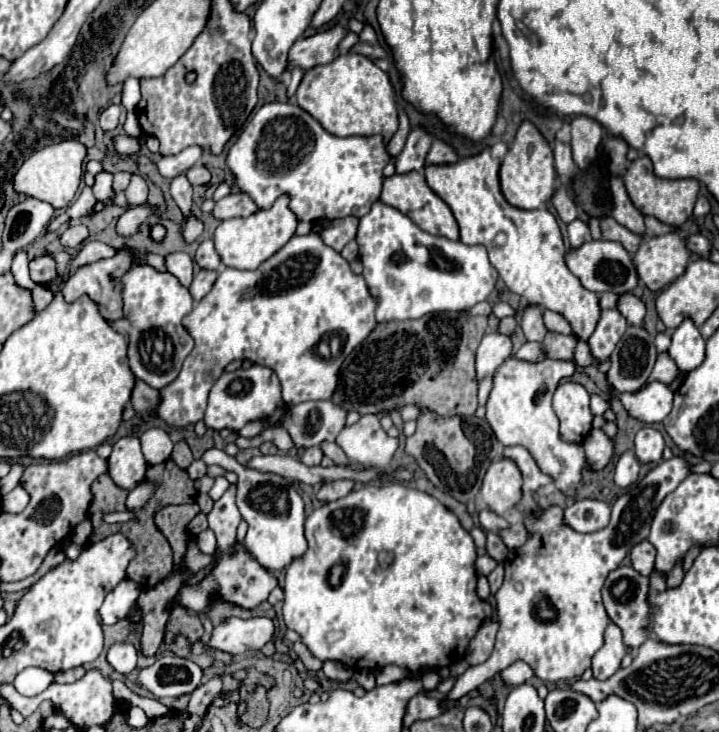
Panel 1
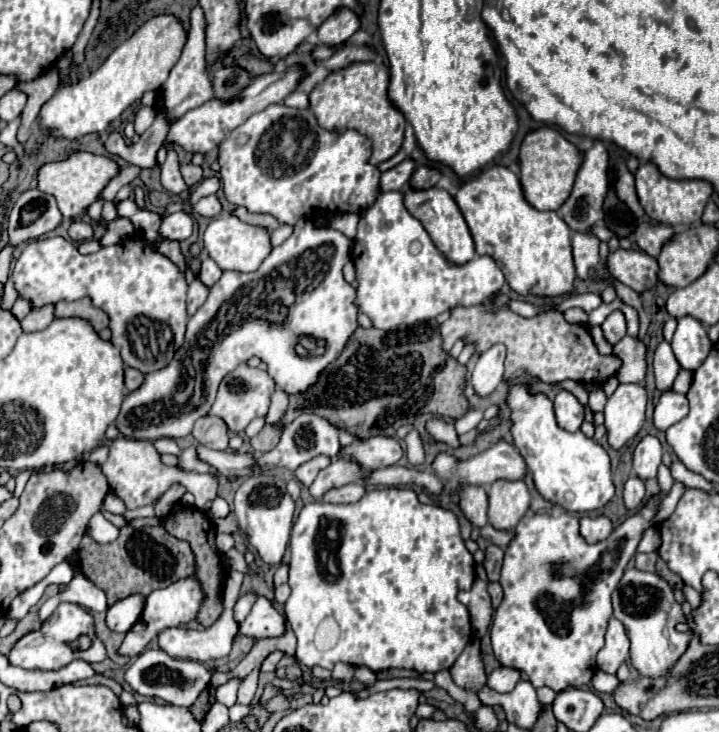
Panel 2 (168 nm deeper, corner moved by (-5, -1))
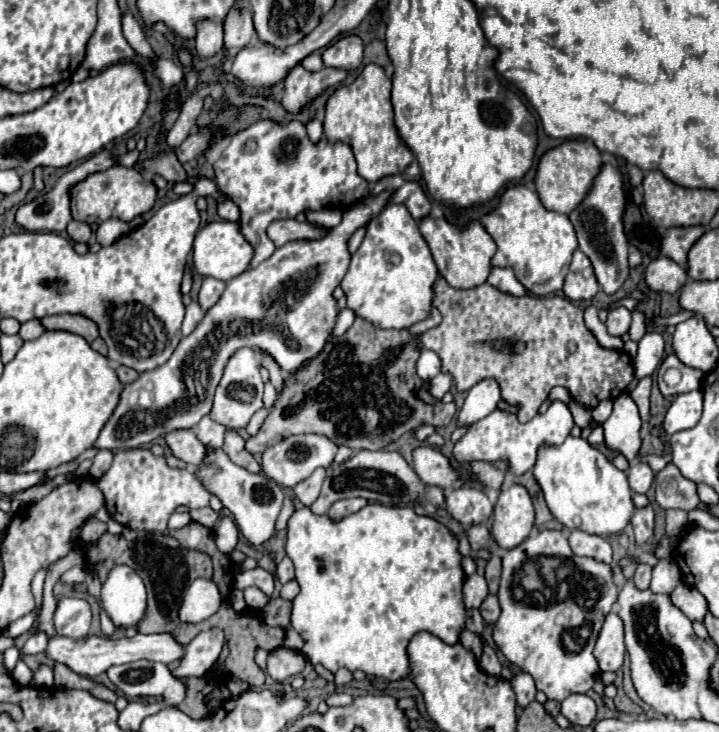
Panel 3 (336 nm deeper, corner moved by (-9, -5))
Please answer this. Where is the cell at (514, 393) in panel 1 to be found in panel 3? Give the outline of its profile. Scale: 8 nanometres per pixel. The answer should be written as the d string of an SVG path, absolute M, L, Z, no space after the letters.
M566 438L564 444L560 444L560 446L546 446L546 444L540 446L532 472L544 492L544 498L546 498L546 504L548 504L552 516L558 522L562 522L564 526L568 526L568 530L582 528L584 532L590 532L590 534L614 534L614 532L620 532L630 522L634 504L630 498L626 474L620 472L598 448L590 446L588 440Z

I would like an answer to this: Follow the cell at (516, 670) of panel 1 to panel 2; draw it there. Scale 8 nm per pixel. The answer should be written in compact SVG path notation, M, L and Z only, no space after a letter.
M501 666L496 668L492 674L488 674L488 686L496 688L500 693L511 692L520 680L520 672L510 667Z

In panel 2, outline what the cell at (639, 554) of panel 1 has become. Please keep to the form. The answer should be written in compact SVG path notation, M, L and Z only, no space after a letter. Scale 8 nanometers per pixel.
M652 552L652 554L636 554L636 568L638 570L644 570L644 572L656 572L656 558L658 554Z

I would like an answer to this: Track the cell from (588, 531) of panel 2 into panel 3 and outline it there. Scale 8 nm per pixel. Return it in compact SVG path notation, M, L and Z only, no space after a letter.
M574 530L574 532L570 532L568 540L570 540L574 554L590 556L590 558L596 558L596 560L602 560L608 564L612 562L612 546L608 544L608 540L604 536Z

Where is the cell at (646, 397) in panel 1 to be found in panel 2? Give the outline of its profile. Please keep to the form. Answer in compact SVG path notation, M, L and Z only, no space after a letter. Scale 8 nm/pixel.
M666 390L666 392L662 392L662 396L654 408L654 426L658 430L668 430L672 424L682 420L686 414L688 414L686 394Z

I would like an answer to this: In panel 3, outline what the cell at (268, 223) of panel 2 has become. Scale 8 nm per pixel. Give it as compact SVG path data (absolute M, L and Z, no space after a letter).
M276 220L266 230L268 238L276 244L276 248L282 248L286 242L292 242L292 240L320 238L324 232L326 230L318 230L308 222L298 222L298 220Z

